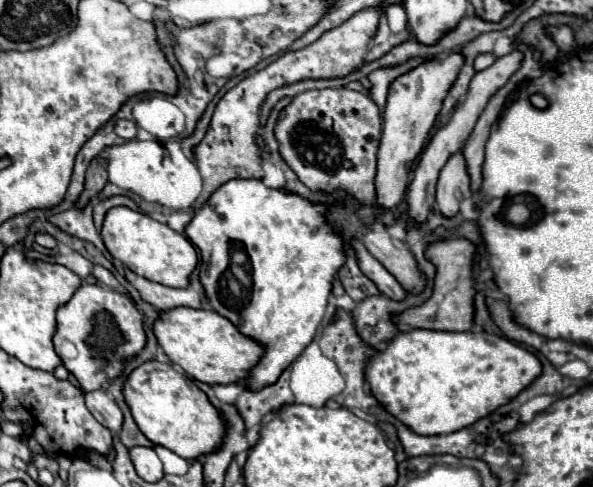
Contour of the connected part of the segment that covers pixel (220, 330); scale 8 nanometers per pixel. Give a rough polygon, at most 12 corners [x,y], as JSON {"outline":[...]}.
{"outline":[[174,308],[154,322],[172,362],[212,386],[244,382],[266,350],[228,318]]}

